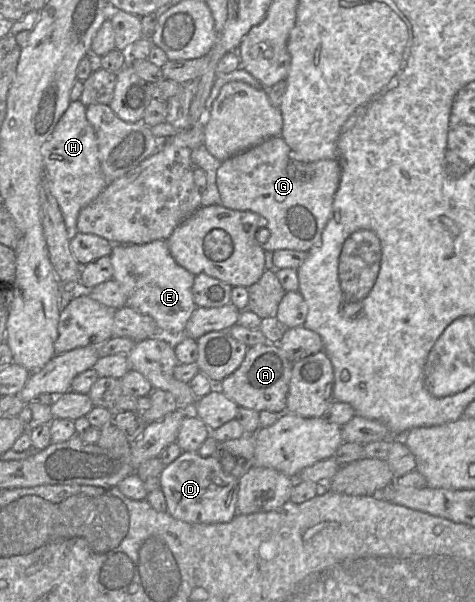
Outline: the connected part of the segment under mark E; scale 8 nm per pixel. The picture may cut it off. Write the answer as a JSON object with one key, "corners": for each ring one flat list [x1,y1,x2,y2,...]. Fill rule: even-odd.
{"corners":[[154,240,152,242,146,243,146,244,115,244,113,246,113,249,110,254,110,259,113,267,113,278,116,280,122,288,124,289,124,293,126,295,126,305,130,308,142,313,146,314,154,319,154,321,157,324,157,327,159,329,159,333,161,335,168,336,170,338,177,338,183,335,186,324,191,317,192,313,194,312,195,308,197,307,194,300,193,300,193,294,192,294,192,286,194,283,195,275,188,272,186,269,184,269,182,266,180,266,172,257,167,240]]}

